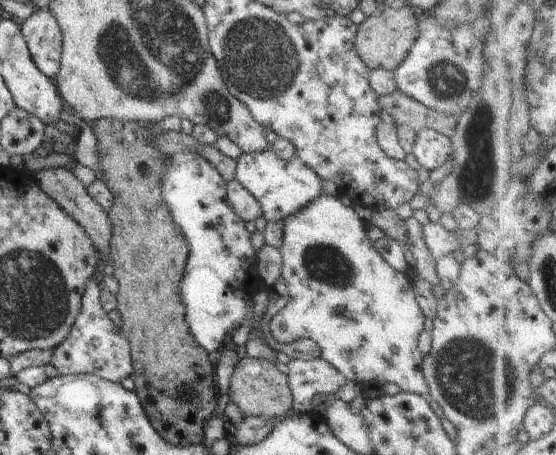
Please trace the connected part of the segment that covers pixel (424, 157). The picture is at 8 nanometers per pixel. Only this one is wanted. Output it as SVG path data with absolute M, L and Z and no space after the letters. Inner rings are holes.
M425 128L416 132L412 154L418 165L433 171L451 161L453 145L449 137L437 133L435 129Z

